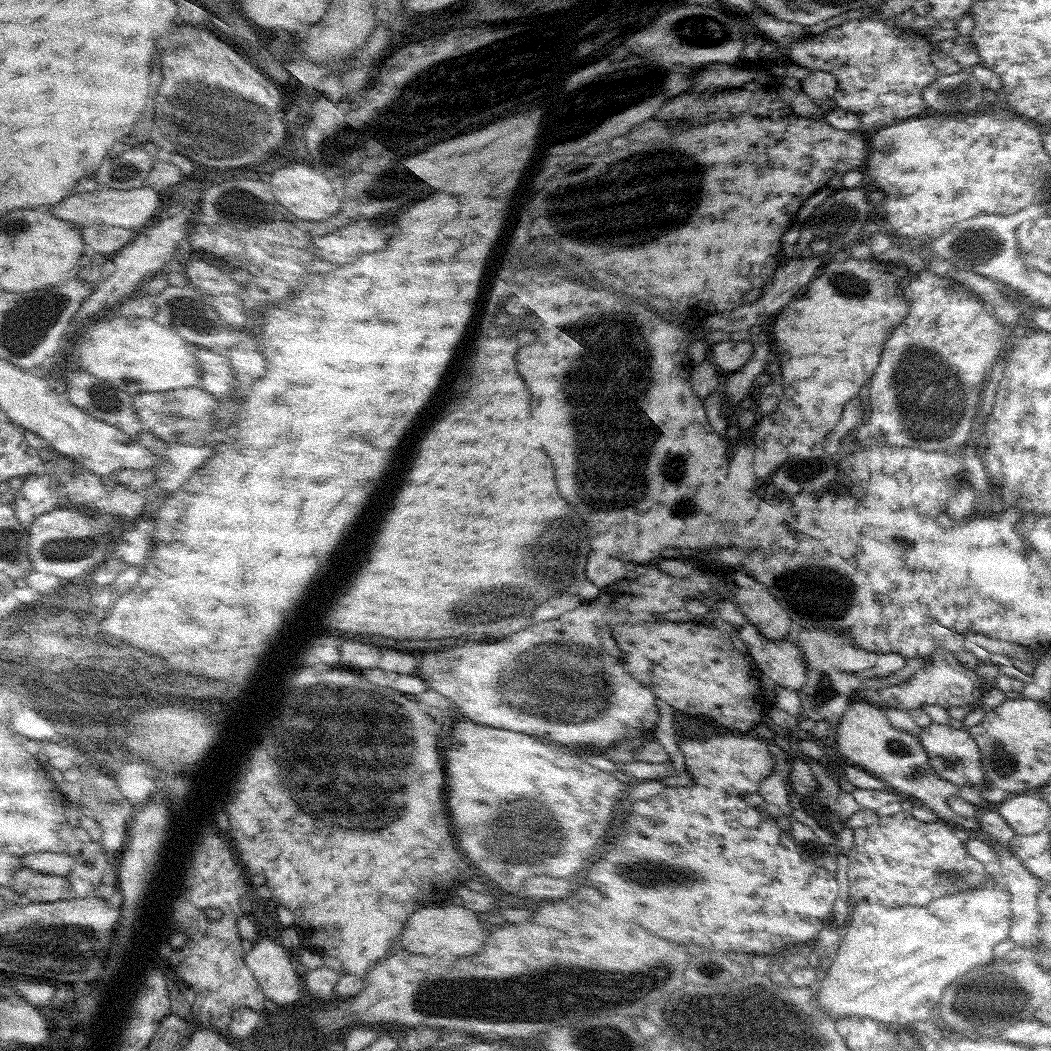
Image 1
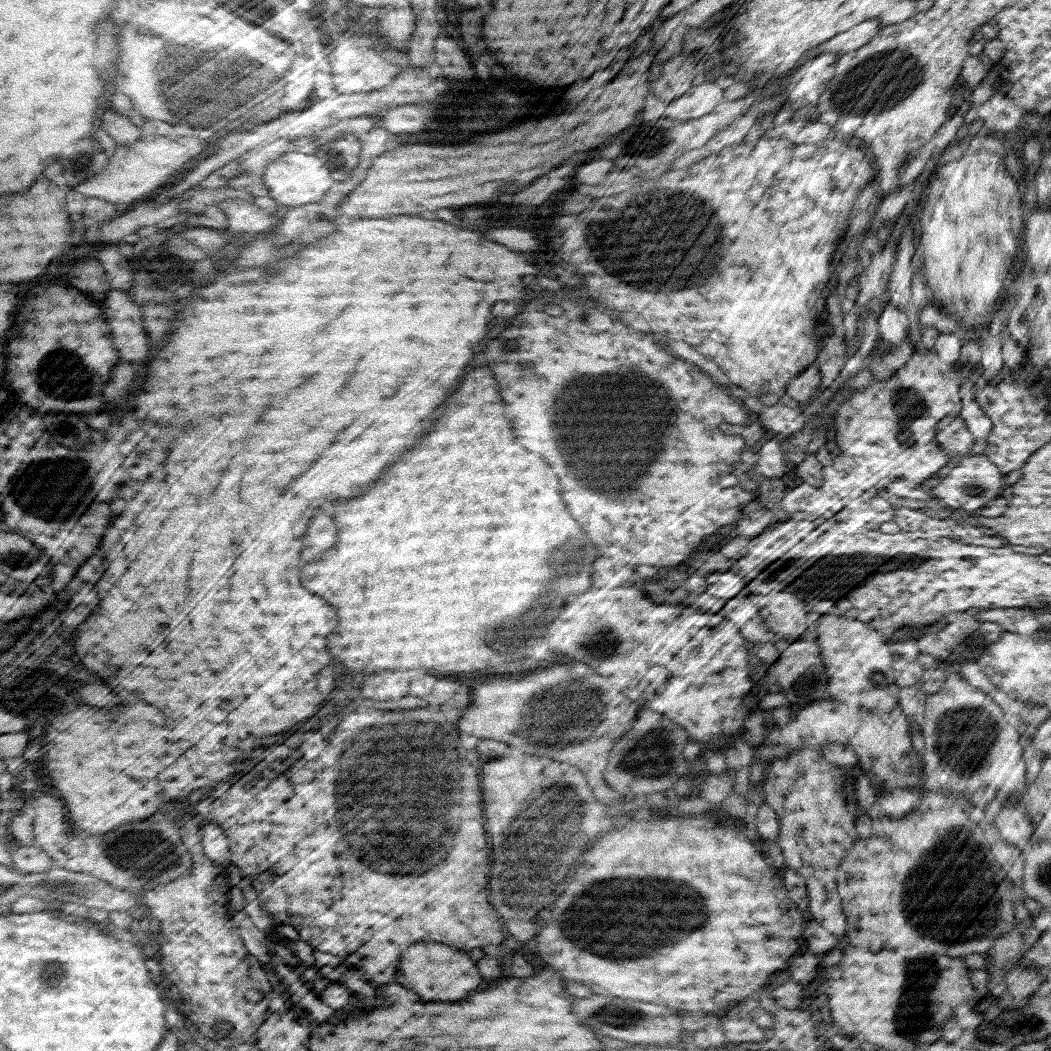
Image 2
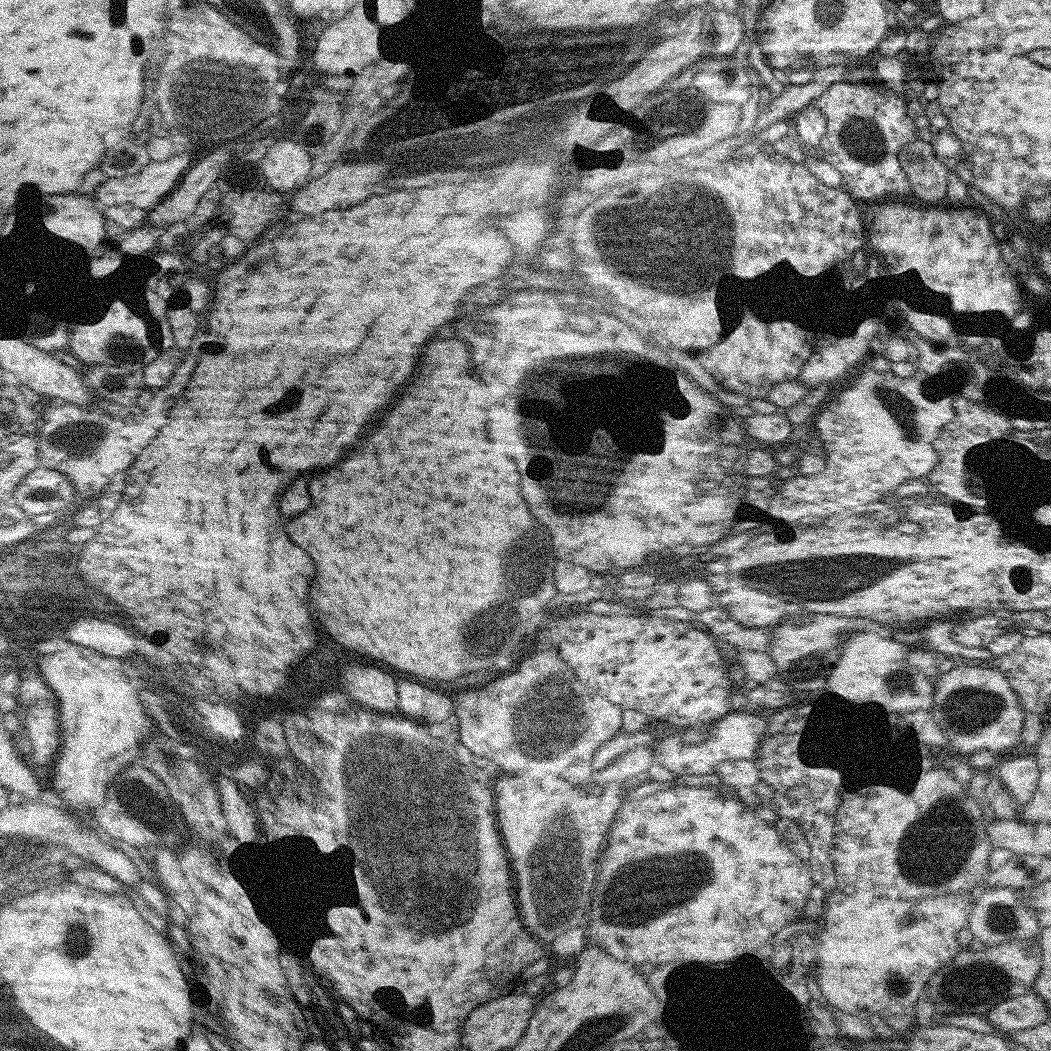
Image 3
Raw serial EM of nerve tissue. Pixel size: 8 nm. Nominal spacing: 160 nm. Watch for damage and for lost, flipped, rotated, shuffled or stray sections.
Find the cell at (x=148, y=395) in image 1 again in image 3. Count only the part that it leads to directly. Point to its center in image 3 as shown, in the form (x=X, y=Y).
(x=157, y=375)

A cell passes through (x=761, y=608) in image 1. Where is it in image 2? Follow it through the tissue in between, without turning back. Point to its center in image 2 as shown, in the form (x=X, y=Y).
(x=786, y=614)

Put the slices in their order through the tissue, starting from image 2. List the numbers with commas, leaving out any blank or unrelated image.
2, 3, 1

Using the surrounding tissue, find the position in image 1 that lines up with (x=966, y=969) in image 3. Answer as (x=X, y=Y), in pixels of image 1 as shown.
(x=994, y=979)

